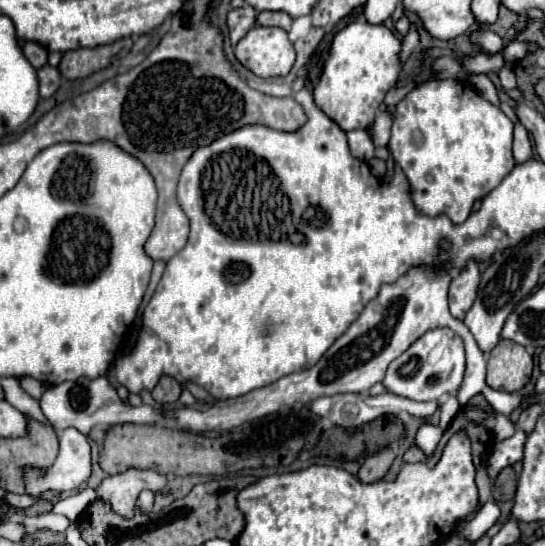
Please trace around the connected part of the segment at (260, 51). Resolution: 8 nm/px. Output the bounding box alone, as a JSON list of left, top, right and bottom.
[234,27,296,77]

